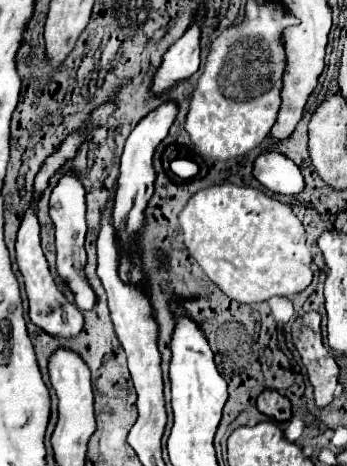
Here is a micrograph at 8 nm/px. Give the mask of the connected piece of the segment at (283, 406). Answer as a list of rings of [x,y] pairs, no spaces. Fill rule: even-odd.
[[[263,390],[257,398],[257,408],[275,422],[287,422],[291,418],[291,402],[277,390]]]

